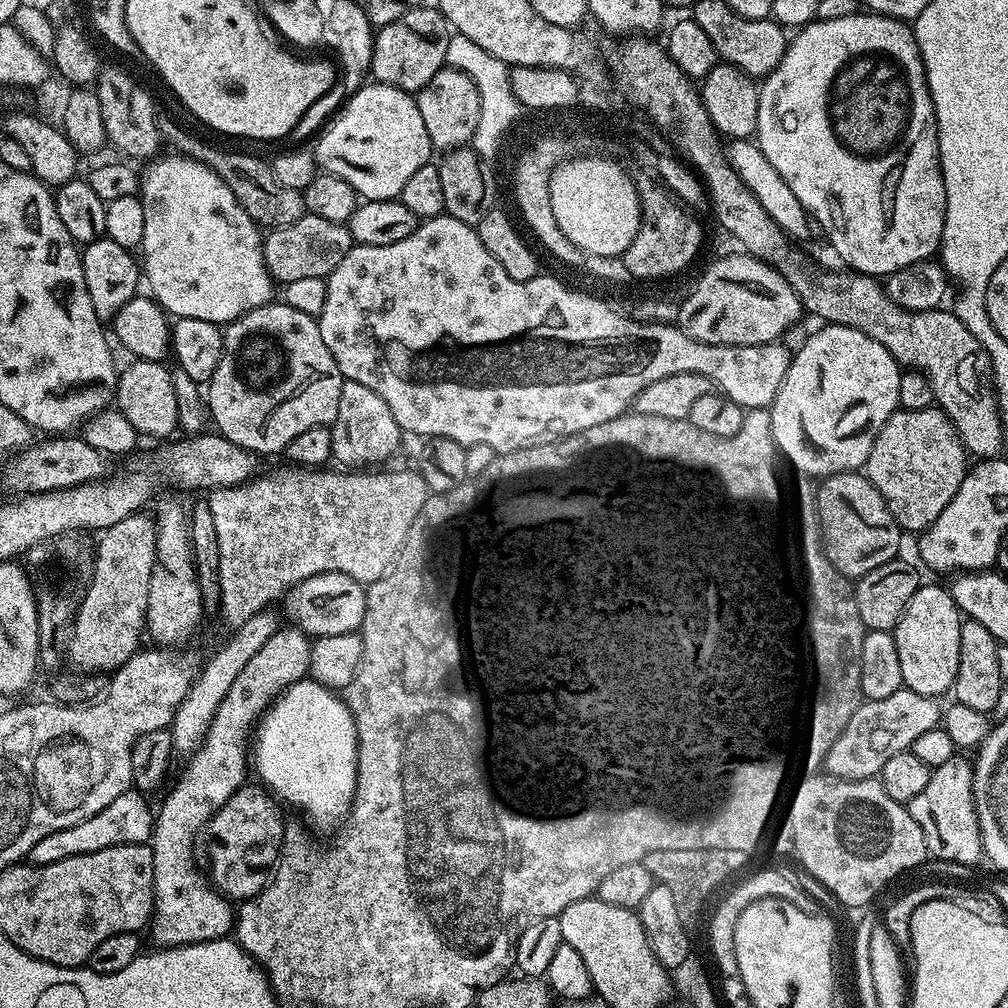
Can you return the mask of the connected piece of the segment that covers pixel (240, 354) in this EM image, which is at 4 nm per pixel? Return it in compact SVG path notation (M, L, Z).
M269 302L263 304L260 308L250 310L244 316L239 316L239 318L223 329L223 334L224 349L222 350L222 358L214 370L212 379L207 381L206 384L207 415L210 417L212 424L213 422L216 423L215 431L219 435L225 436L230 442L234 442L234 446L242 446L246 450L264 457L272 456L275 452L276 455L283 453L284 448L290 446L290 441L296 435L304 433L305 430L310 430L310 426L330 426L336 421L338 394L342 390L345 379L338 370L338 362L334 362L334 354L330 354L330 350L326 350L326 342L322 342L322 334L320 333L317 317L302 314L302 310L294 310L283 302Z

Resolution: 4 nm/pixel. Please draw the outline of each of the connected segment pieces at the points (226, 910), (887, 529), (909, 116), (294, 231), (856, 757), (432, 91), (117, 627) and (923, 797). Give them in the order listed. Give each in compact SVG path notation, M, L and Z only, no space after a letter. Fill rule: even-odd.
M277 627L275 634L266 638L262 650L242 666L242 674L238 674L230 690L226 690L226 698L222 698L204 741L191 753L189 760L192 761L161 804L160 812L158 808L155 813L150 843L154 854L156 903L150 929L160 948L223 940L233 931L233 905L216 891L203 871L196 869L196 856L192 851L196 848L196 835L207 829L215 812L246 784L244 775L250 772L246 741L265 708L284 689L308 676L312 640L301 628L287 627Z
M863 471L825 476L819 484L815 489L814 499L820 518L822 540L829 560L842 575L859 578L901 555L900 523L888 508L884 495L872 485Z
M861 10L855 12L852 16L846 18L830 18L829 20L815 19L810 24L805 24L791 37L788 49L784 52L784 57L778 66L770 75L763 77L759 81L760 97L758 98L758 126L756 127L756 135L754 140L770 160L774 169L778 170L782 178L786 180L787 186L794 190L794 195L802 204L808 216L817 224L820 223L822 231L828 235L828 240L832 243L832 248L845 260L847 267L854 272L860 272L863 276L875 276L877 278L887 278L892 272L902 270L903 267L912 266L923 260L931 260L940 251L940 239L942 238L942 230L944 229L944 219L946 218L946 186L944 185L944 175L940 169L940 151L938 150L938 130L936 129L936 115L934 114L934 102L930 98L930 90L926 82L926 74L924 73L924 63L922 62L922 54L918 50L918 42L916 41L915 31L905 21L896 20L893 16L878 16L875 12Z
M311 214L298 218L298 222L290 222L290 226L271 229L263 237L263 242L268 273L273 281L281 285L295 282L298 278L327 278L334 266L338 266L338 262L346 258L354 243L347 224L330 222Z
M900 688L890 698L864 700L856 705L850 722L842 730L840 737L826 753L827 775L837 780L870 780L879 777L882 766L894 754L909 751L912 743L926 730L934 730L942 720L942 706L939 699L914 694L914 690Z
M447 66L440 68L428 84L415 93L414 99L418 114L422 114L426 134L437 153L445 154L473 143L480 121L480 95L478 86L474 86L474 82L462 70Z
M146 513L128 515L114 526L103 529L99 542L96 542L91 582L76 612L67 651L69 661L86 671L83 673L110 674L141 647L157 548L155 517Z
M954 755L950 762L942 762L942 766L932 769L930 782L906 806L926 838L929 853L952 864L976 864L984 856L984 843L974 802L973 761L964 756L967 755Z

